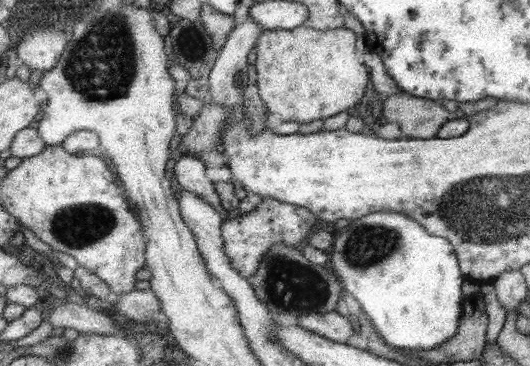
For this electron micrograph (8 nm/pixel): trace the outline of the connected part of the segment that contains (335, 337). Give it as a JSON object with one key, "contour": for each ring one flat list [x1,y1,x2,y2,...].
{"contour":[[336,310,328,311,324,315,322,313,302,315,295,323,335,342,346,343,356,334,349,318,338,314]]}

